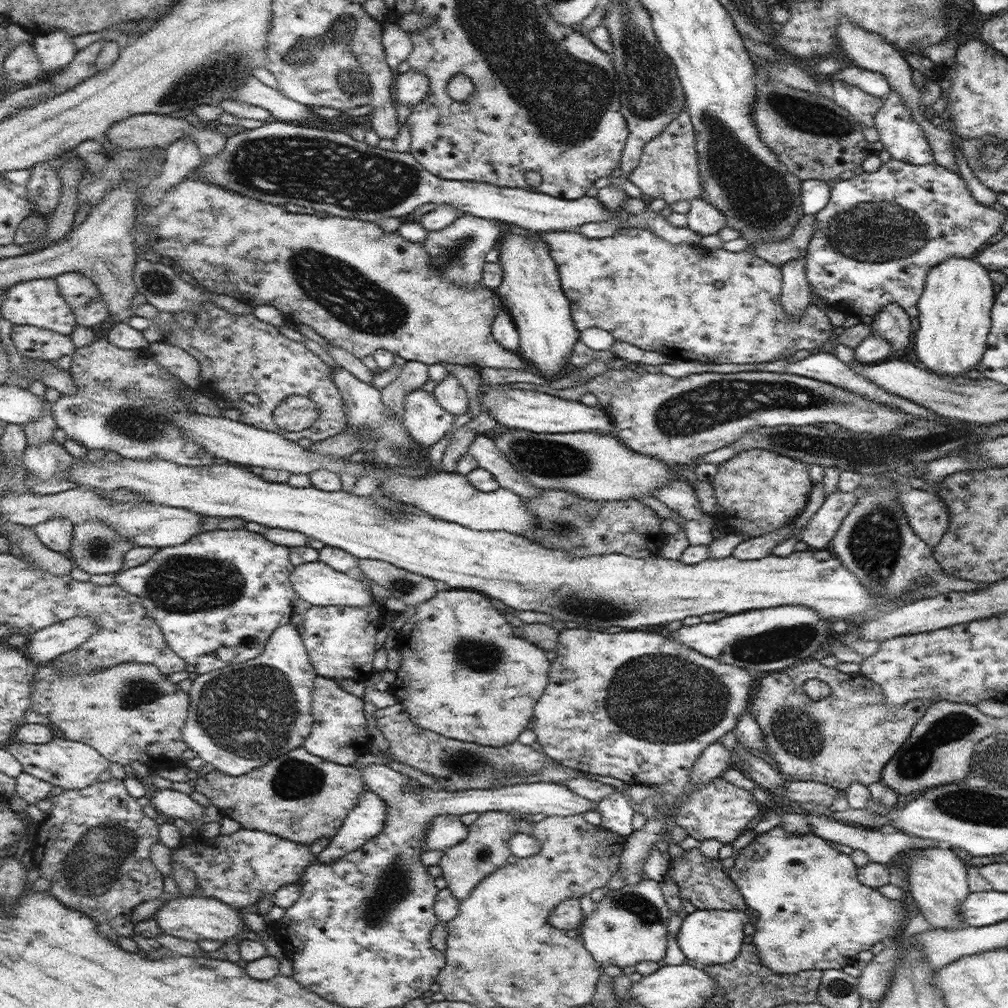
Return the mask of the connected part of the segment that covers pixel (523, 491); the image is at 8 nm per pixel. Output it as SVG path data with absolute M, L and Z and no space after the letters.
M477 436L469 450L467 450L469 456L473 456L477 460L477 466L487 470L489 474L493 474L495 482L499 484L499 488L505 488L505 490L511 490L513 494L517 494L521 500L531 500L531 498L537 498L539 496L539 488L531 486L523 474L519 474L511 464L509 460L505 460L505 456L497 450L495 442L489 440L487 436Z

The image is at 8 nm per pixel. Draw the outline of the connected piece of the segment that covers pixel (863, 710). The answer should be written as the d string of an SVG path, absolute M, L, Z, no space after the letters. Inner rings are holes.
M807 658L805 662L799 662L797 666L787 668L783 672L771 672L765 678L757 680L751 698L753 702L749 704L747 712L759 726L763 740L767 744L767 752L763 752L763 758L767 754L765 760L769 760L785 780L813 780L813 782L829 784L843 792L853 780L859 780L865 786L869 786L871 782L879 782L887 762L907 742L913 726L923 718L925 710L929 708L927 700L911 700L905 706L889 704L881 688L875 682L867 680L867 676L861 674L849 676L835 668L821 666L813 658ZM807 680L825 682L829 686L829 696L819 700L807 698L803 692L803 684Z

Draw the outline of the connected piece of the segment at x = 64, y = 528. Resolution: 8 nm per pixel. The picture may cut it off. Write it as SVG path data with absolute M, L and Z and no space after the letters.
M53 518L35 526L39 538L53 550L61 554L69 554L75 542L75 524L69 518Z

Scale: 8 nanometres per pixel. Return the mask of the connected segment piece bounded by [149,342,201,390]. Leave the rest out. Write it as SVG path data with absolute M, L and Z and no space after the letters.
M157 342L149 346L149 352L155 354L155 358L161 362L163 368L167 368L173 376L177 376L187 388L197 390L199 386L199 372L201 372L201 364L197 362L197 358L193 358L191 354L187 354L185 350L181 350L175 344L169 342Z

